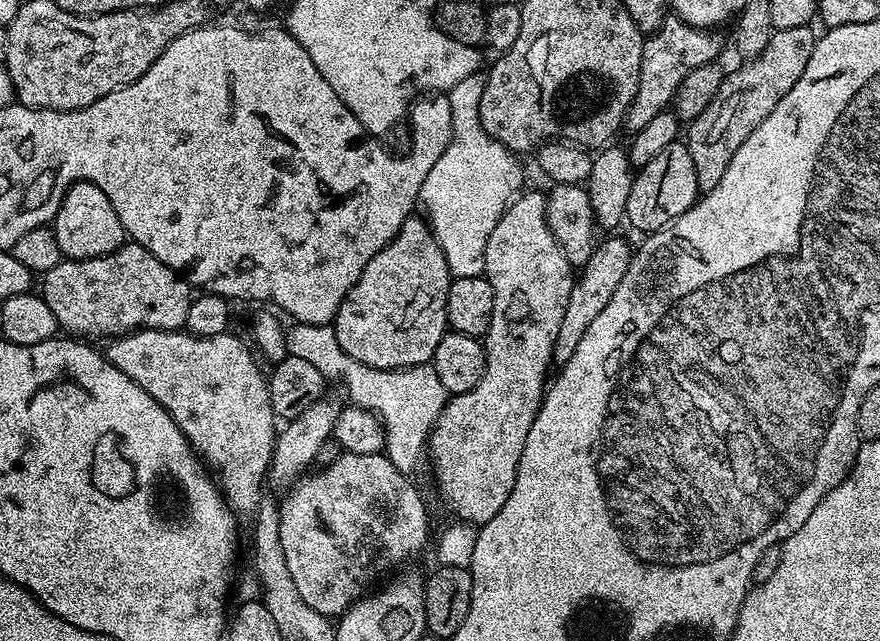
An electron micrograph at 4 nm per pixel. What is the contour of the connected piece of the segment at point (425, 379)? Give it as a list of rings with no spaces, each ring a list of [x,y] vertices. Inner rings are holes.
[[[293,323],[291,327],[287,329],[285,338],[286,346],[288,347],[287,355],[293,356],[294,358],[303,358],[306,362],[310,362],[316,367],[316,369],[318,369],[318,374],[322,374],[324,376],[325,381],[332,382],[332,380],[337,380],[337,382],[340,383],[342,387],[344,387],[345,394],[348,395],[350,399],[352,399],[349,401],[351,401],[355,407],[364,408],[367,410],[367,412],[372,412],[375,416],[380,417],[380,424],[384,428],[384,452],[386,453],[389,462],[393,464],[398,469],[398,471],[405,474],[412,474],[412,471],[414,471],[420,463],[425,463],[426,449],[428,446],[428,435],[432,432],[432,427],[434,427],[436,424],[436,420],[440,416],[440,412],[446,405],[448,405],[448,401],[450,399],[450,394],[446,390],[446,386],[442,386],[442,382],[438,378],[438,374],[432,368],[431,363],[419,364],[413,368],[375,368],[374,366],[366,366],[362,362],[358,362],[354,358],[350,358],[350,354],[346,354],[342,350],[342,346],[338,346],[338,334],[336,333],[336,329],[332,324]]]

